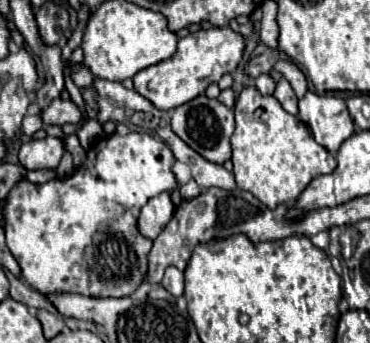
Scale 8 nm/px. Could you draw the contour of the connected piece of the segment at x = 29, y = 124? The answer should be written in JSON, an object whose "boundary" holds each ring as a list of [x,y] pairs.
{"boundary":[[[26,115],[26,119],[22,121],[22,133],[26,133],[28,137],[32,137],[42,127],[44,127],[44,123],[42,123],[40,115]]]}

